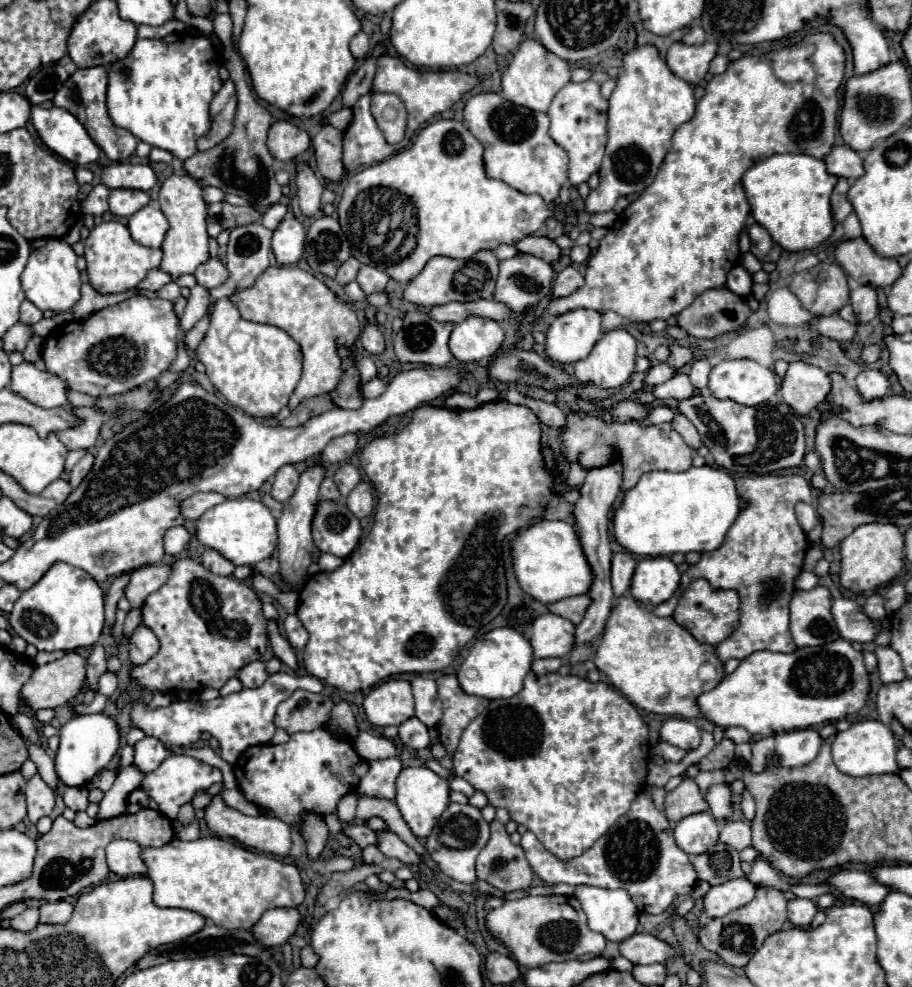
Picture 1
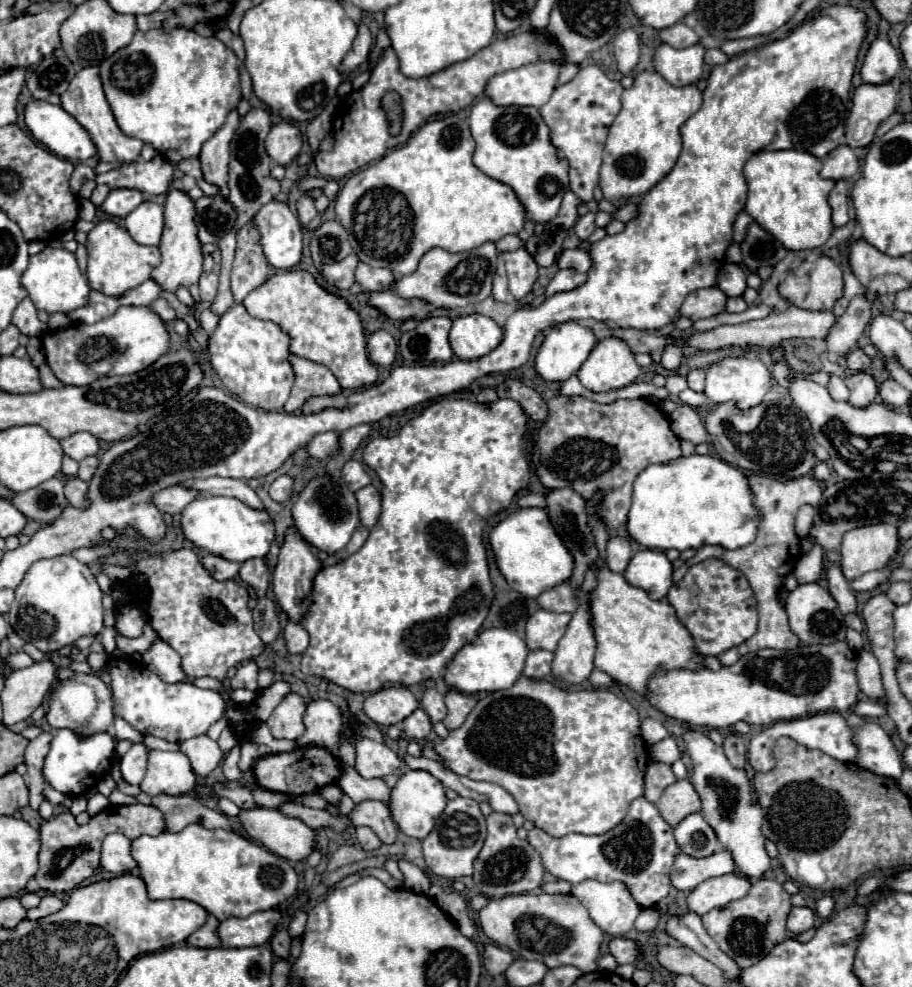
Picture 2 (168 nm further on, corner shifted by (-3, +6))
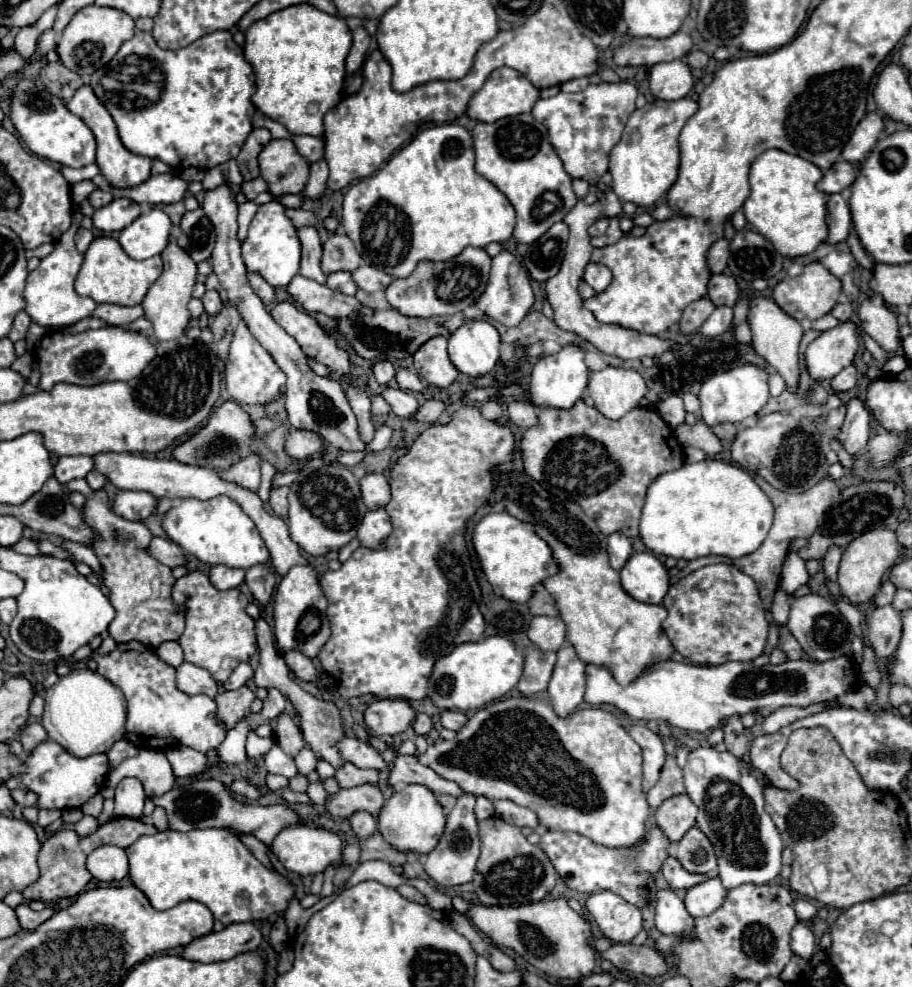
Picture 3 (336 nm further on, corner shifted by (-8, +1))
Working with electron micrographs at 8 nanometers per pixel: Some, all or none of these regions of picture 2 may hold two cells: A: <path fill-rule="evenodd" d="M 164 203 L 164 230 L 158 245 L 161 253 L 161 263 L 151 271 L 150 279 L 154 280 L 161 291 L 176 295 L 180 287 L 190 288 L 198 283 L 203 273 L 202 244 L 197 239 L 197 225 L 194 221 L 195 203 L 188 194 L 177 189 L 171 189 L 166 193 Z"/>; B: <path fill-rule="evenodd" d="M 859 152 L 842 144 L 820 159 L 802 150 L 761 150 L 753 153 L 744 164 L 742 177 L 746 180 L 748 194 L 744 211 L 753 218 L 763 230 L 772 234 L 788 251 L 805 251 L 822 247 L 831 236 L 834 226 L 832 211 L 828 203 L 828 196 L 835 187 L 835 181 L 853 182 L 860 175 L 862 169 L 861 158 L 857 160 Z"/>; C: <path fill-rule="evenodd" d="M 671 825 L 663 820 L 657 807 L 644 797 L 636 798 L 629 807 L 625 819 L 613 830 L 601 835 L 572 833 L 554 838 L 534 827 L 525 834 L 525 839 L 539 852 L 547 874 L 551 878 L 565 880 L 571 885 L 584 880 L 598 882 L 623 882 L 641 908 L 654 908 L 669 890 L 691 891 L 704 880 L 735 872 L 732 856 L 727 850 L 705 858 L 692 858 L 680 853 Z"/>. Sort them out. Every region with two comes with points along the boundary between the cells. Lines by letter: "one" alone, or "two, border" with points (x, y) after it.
A: one
B: two, border (822, 159), (819, 174), (834, 181)
C: two, border (679, 853), (674, 857), (668, 874), (673, 889)

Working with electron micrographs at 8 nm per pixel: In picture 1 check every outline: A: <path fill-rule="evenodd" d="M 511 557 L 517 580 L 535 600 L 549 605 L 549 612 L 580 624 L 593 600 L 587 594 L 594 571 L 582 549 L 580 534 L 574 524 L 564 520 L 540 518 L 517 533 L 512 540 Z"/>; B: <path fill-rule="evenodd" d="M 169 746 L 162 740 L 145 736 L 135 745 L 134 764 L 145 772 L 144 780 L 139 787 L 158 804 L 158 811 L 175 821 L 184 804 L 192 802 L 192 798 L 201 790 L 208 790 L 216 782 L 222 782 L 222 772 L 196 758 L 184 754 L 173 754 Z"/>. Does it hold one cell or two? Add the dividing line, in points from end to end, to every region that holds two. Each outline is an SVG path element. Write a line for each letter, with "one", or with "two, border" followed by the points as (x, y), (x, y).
A: two, border (586, 594), (565, 597), (548, 604)
B: two, border (172, 754), (158, 765), (145, 774)

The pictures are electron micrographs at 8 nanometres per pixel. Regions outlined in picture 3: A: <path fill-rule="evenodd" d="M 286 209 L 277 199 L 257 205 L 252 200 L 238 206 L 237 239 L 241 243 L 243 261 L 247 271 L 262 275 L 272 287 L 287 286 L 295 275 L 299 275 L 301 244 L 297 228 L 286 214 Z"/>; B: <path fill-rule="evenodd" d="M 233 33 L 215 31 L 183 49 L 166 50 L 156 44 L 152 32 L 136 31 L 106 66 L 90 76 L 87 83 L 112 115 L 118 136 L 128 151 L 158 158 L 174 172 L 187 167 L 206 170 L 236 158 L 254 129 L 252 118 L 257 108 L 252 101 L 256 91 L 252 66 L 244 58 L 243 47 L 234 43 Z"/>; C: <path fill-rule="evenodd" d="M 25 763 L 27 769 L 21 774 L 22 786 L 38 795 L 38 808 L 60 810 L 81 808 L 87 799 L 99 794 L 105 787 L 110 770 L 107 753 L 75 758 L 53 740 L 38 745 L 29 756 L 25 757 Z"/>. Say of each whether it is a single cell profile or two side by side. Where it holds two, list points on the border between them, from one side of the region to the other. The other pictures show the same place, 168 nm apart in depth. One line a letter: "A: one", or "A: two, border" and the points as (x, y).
A: two, border (258, 206), (251, 218), (242, 243)
B: one
C: one

